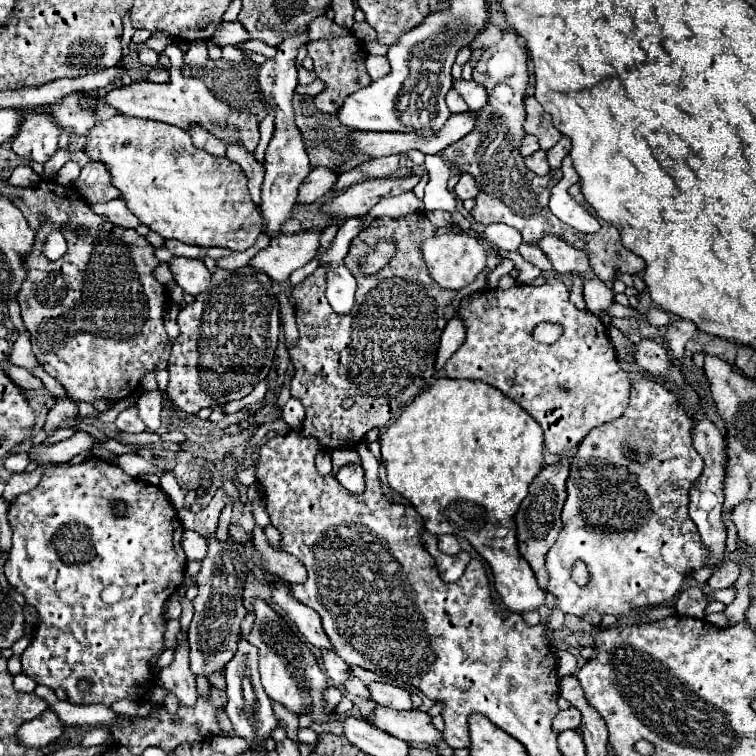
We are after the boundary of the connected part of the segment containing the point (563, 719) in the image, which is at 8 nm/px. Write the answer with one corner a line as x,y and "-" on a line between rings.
570,707
566,711
560,711
554,717
554,721
552,721
552,727
558,733
562,733
566,729
578,729
578,725
580,725
580,711
576,707

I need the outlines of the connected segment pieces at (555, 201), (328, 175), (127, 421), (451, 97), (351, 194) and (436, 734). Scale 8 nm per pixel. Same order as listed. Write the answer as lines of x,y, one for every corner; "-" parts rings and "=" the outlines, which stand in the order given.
570,155
564,157
560,169
564,171
564,177
560,179
560,183
550,193
550,209
554,211
554,215
558,219
562,219
566,225
574,227
576,231
580,231
580,233
596,233
600,229
600,223
568,195
568,187
578,183
578,173
574,171
=
316,167
300,185
298,189
298,201
300,203
312,203
318,197
326,195
338,181
338,171
328,171
328,167
=
132,407
128,411
122,411
116,417
116,427
120,431
126,431
126,433
142,433
142,431
146,431
146,425
140,421
140,417
136,413
136,407
=
452,89
448,95
446,95
446,105
450,109
450,113
466,113
468,111
468,105
466,101
=
412,175
408,179
388,177
388,179
362,181
362,183
348,187
346,191
336,193
336,197
322,203
320,209
328,217
336,217
342,221
350,219
350,217
360,217
360,215
366,215
380,199
394,197
404,191
412,191
418,181
420,181
418,175
=
376,705
370,721
382,731
406,743
426,743
430,747
436,747
440,741
444,741
442,731
434,727
432,717
420,709
394,711
394,709

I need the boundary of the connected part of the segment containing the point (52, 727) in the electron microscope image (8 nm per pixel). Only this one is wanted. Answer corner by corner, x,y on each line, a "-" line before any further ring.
46,711
42,715
30,719
28,723
20,725
16,731
16,741
20,745
40,749
40,747
50,745
56,737
60,737
60,733
62,733
62,723
58,721
56,713

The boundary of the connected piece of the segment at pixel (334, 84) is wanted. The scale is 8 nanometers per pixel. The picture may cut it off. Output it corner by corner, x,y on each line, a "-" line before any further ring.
348,33
344,37
330,37
330,39
318,39
318,41
310,41
306,45
312,61
314,61
314,73
318,75
320,81
324,81
326,89
322,93
318,93
314,97
314,105
318,111
322,113
336,113
342,105
344,99
364,87
368,87
372,83
366,67
364,67
364,57
368,57
366,47
360,39
356,39
356,35

